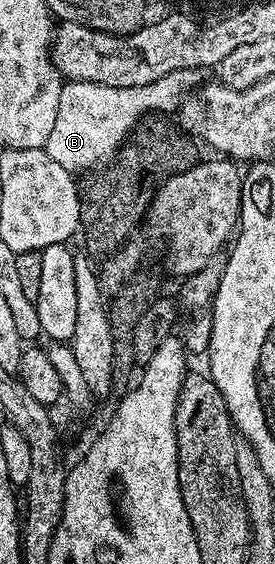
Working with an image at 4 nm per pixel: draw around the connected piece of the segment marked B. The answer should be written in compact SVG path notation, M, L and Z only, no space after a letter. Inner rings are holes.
M196 67L167 73L167 77L159 77L159 81L142 87L108 87L102 83L66 82L59 93L59 113L55 113L55 125L51 129L51 137L47 137L43 150L51 157L51 161L59 161L63 169L74 173L79 173L85 167L92 168L95 163L109 163L105 155L113 153L113 148L120 149L121 144L129 138L134 128L142 122L141 117L145 114L148 116L150 114L148 111L152 107L170 107L170 109L180 107L186 93L210 82L214 75L215 71L212 67Z

